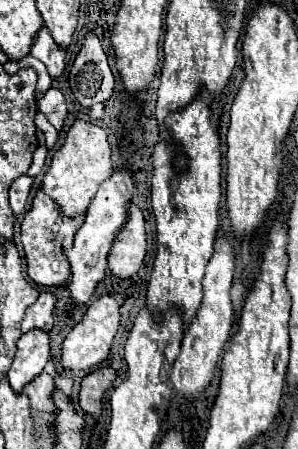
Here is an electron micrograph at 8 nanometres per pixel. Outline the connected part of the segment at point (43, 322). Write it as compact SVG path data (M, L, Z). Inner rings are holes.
M41 292L37 302L29 306L25 312L25 318L21 322L21 332L29 332L33 328L49 332L53 328L53 308L55 308L55 298L49 292Z

